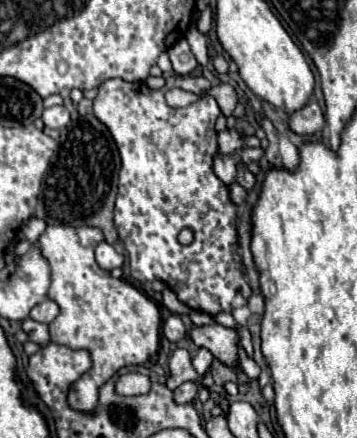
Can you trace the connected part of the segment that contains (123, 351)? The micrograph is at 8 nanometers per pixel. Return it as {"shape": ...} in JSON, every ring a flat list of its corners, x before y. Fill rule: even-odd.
{"shape":[[47,226,39,236,43,256,51,264,49,298,61,308,59,316,49,324,51,342,65,344,69,348,85,348,91,352,93,366,83,374,69,390,69,404,75,410,93,410,97,404,97,390,105,380,115,376,123,366,145,364,159,348,161,316,157,304,143,292,117,280,109,270,103,270,95,262,95,246,103,240,103,232,91,226],[77,286,97,286,93,292,81,292]]}

